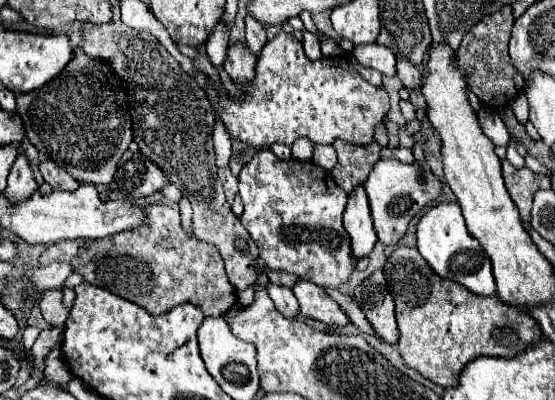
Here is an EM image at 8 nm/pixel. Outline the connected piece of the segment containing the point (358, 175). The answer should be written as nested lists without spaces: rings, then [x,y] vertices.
[[[335,140],[333,148],[337,150],[339,162],[331,170],[331,176],[347,194],[351,194],[357,184],[365,182],[373,164],[381,160],[379,142],[371,142],[369,146],[355,146],[345,140]]]

